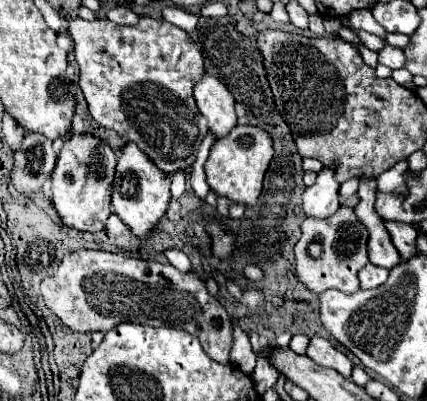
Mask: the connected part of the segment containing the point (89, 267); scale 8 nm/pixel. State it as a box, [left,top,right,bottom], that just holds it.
[41,250,231,364]

